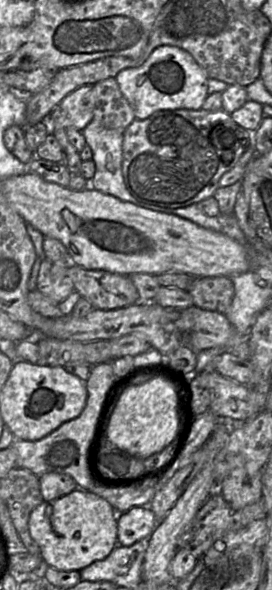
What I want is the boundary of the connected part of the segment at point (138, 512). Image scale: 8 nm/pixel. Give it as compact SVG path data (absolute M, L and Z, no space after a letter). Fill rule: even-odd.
M133 507L117 514L117 538L114 548L128 547L147 540L157 526L157 520L149 507Z

